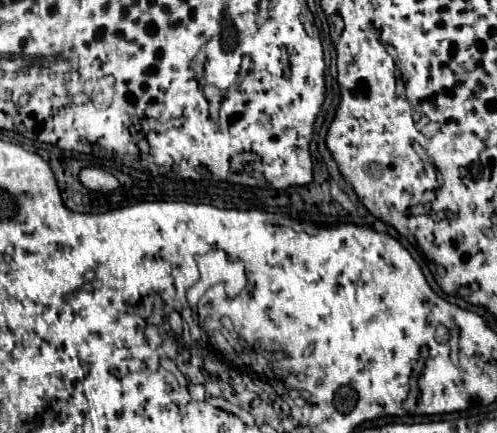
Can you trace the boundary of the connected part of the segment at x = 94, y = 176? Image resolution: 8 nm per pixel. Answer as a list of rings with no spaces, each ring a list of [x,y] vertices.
[[[83,168],[81,174],[81,184],[89,190],[99,190],[99,192],[111,192],[119,186],[117,178],[105,170],[99,170],[99,168]]]

